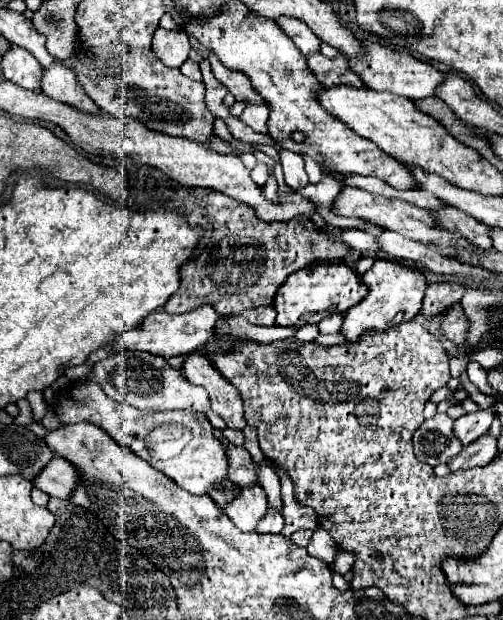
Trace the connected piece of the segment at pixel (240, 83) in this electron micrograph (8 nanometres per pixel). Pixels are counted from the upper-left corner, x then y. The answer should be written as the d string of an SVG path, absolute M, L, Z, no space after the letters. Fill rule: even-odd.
M210 53L208 61L210 61L210 65L212 65L214 77L236 97L236 101L244 101L246 105L266 105L266 103L258 97L258 93L254 91L250 79L248 79L244 73L232 71L232 69L224 67L214 53Z

